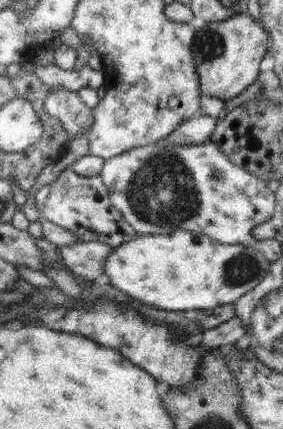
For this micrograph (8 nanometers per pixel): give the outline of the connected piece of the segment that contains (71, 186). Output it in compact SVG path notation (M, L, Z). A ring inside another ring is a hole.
M67 168L60 173L57 180L36 191L35 200L42 219L73 232L82 242L100 241L116 248L132 240L137 234L111 203L108 189L99 174L90 177L80 176Z

